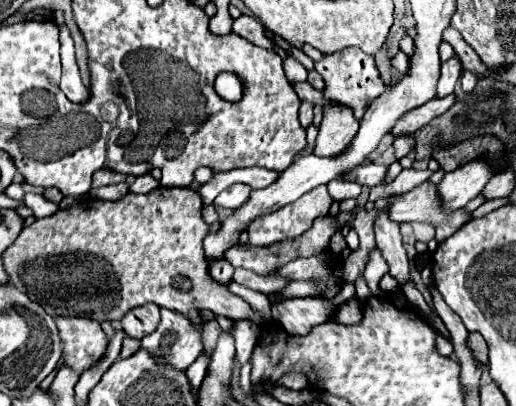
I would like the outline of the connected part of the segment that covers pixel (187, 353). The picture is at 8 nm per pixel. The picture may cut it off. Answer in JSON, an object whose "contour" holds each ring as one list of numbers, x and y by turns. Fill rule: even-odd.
{"contour":[[167,308,161,310,161,324,157,326,157,330,151,334,151,336,145,336,141,340,141,348,145,350,167,350,165,354,161,356,155,356,155,358,161,358,163,362,171,364,173,368,177,370,185,370,187,366,191,366,191,362,197,358,197,354,203,350,203,344,201,344,201,334,199,330,191,324,191,320,179,312,171,312]]}

